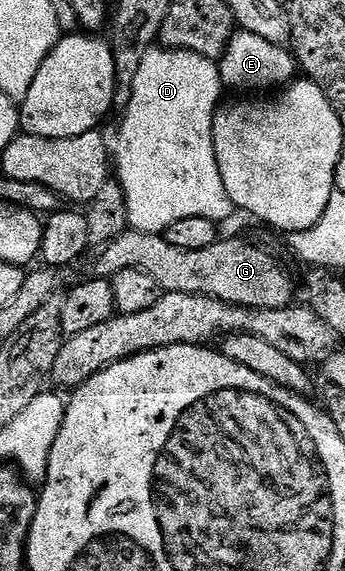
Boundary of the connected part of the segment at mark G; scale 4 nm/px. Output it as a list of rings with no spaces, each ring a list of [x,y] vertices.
[[[137,227],[131,228],[129,231],[122,233],[114,241],[105,242],[102,254],[94,261],[94,273],[93,276],[98,279],[109,279],[115,277],[120,271],[128,271],[129,269],[139,269],[144,271],[148,275],[152,275],[152,279],[156,279],[156,283],[160,283],[160,287],[163,291],[168,293],[202,293],[206,297],[215,297],[220,299],[224,303],[229,305],[239,305],[245,309],[285,309],[291,304],[290,301],[294,297],[294,281],[290,278],[290,273],[269,253],[266,249],[261,249],[258,245],[253,245],[250,241],[226,241],[226,239],[220,239],[216,243],[212,243],[212,247],[204,247],[200,251],[180,251],[180,247],[172,247],[172,243],[168,243],[168,239],[165,235],[160,233],[141,233]]]

